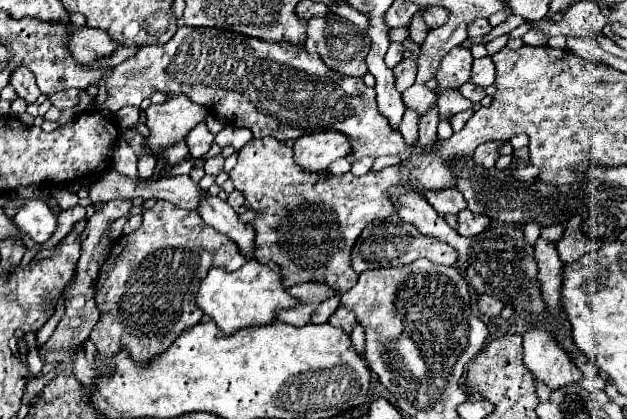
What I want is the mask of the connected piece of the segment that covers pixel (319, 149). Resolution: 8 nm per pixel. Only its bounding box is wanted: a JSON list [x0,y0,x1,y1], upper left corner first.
[294,132,350,172]

